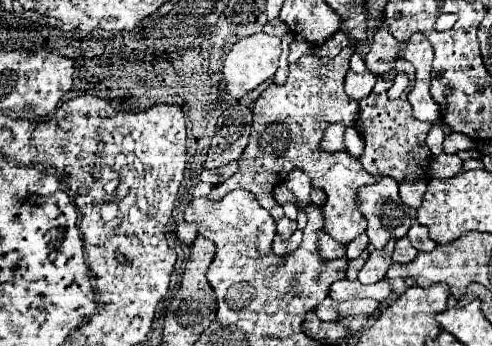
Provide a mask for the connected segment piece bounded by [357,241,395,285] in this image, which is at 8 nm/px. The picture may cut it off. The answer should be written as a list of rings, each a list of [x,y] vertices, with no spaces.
[[[389,241],[383,249],[375,249],[367,263],[363,265],[363,269],[359,271],[359,281],[363,285],[369,285],[369,283],[377,283],[379,279],[383,279],[387,275],[387,269],[391,267],[391,253],[393,253],[393,241]]]

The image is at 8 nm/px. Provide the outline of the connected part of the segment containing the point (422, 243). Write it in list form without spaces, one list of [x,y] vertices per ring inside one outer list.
[[[413,223],[411,229],[407,231],[407,237],[411,241],[411,245],[417,249],[417,251],[431,251],[433,249],[433,243],[427,235],[427,229],[423,229],[421,223]]]

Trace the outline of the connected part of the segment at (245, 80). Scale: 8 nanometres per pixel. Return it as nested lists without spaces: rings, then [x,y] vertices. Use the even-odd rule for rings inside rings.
[[[261,31],[261,33],[239,39],[231,47],[231,51],[227,53],[227,57],[223,61],[223,77],[225,77],[225,83],[227,83],[227,91],[235,99],[239,99],[247,91],[253,91],[257,85],[271,79],[277,71],[279,55],[281,55],[281,39],[279,37],[273,37],[273,35],[267,35],[267,33]]]

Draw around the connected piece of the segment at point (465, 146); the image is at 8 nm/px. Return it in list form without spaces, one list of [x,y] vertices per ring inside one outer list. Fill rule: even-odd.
[[[451,133],[449,137],[445,137],[443,141],[443,151],[445,153],[457,153],[457,151],[471,151],[475,149],[475,141],[461,135],[461,133]]]

